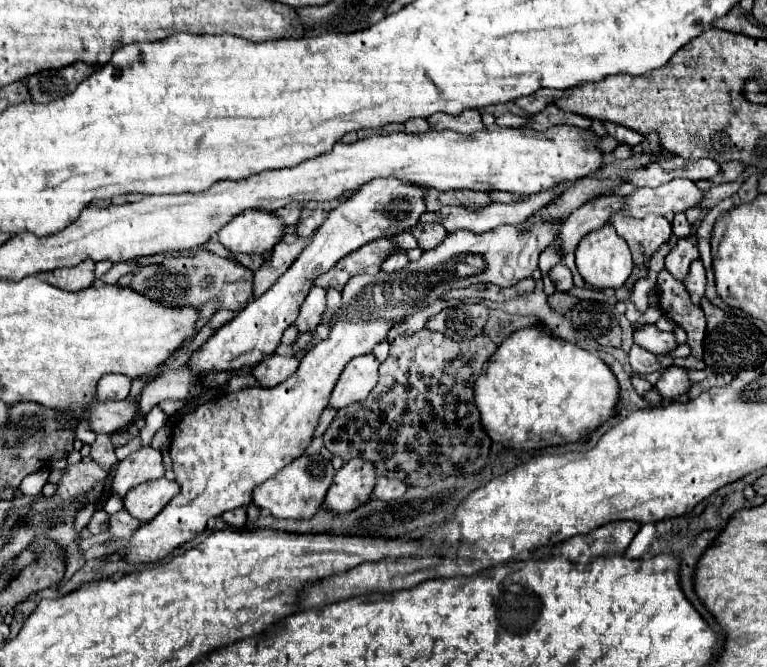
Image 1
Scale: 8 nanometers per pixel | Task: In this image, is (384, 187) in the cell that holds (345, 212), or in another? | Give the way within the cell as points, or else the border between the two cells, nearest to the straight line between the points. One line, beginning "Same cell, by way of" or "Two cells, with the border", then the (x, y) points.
Same cell, by way of (365, 196)

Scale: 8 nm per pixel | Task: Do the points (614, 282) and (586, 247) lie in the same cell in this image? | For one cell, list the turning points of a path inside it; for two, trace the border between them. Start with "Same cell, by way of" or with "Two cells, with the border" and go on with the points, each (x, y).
Same cell, by way of (602, 276), (599, 260), (589, 253)

